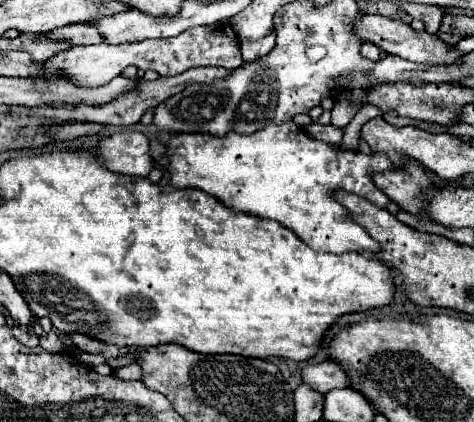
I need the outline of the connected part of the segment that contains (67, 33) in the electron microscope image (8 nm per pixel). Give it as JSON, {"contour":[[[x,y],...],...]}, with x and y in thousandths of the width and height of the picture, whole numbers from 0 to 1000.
{"contour":[[[139,59],[139,64],[122,64],[105,78],[93,83],[101,97],[139,97],[139,102],[156,102],[156,107],[198,107],[198,102],[215,102],[215,88],[203,73],[203,59]]]}

